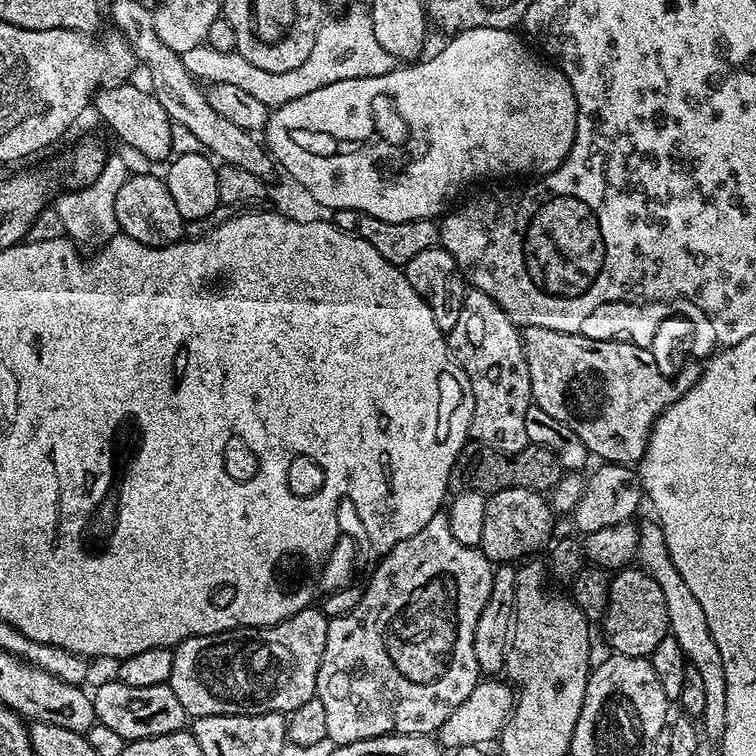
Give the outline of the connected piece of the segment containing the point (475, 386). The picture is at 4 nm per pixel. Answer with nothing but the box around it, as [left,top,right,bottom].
[446,287,534,456]

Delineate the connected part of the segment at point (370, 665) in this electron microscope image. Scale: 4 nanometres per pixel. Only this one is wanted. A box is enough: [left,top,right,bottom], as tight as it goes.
[315,515,494,745]

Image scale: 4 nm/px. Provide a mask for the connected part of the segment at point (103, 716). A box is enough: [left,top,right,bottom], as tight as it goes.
[92,678,189,742]

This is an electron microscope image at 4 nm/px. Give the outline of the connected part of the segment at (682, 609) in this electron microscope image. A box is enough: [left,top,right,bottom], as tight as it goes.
[636,523,726,742]

